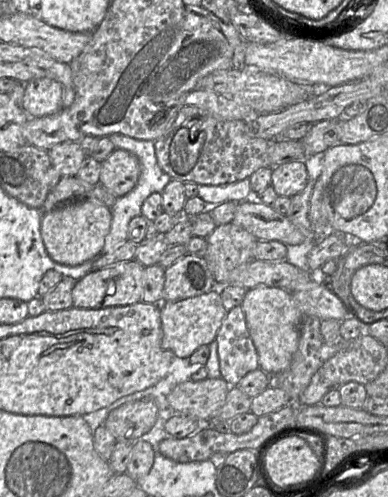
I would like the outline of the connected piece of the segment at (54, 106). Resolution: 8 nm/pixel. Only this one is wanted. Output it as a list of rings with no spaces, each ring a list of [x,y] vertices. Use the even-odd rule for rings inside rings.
[[[37,78],[25,85],[23,110],[29,117],[43,117],[63,108],[64,86],[50,78]]]

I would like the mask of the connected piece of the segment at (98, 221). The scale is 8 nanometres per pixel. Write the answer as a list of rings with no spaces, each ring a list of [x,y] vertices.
[[[94,198],[71,201],[43,213],[41,236],[46,252],[54,262],[66,266],[77,266],[91,258],[97,259],[101,256],[111,221],[111,208]]]

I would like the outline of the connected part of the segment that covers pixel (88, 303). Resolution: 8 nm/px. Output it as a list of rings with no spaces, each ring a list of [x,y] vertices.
[[[135,259],[118,262],[100,270],[92,270],[77,280],[72,290],[73,306],[81,309],[100,309],[125,306],[142,301],[145,267]]]

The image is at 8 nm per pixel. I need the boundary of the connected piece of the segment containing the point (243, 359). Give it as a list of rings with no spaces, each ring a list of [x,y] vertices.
[[[241,305],[227,312],[215,340],[221,377],[229,385],[236,386],[247,373],[259,368],[258,354]]]

